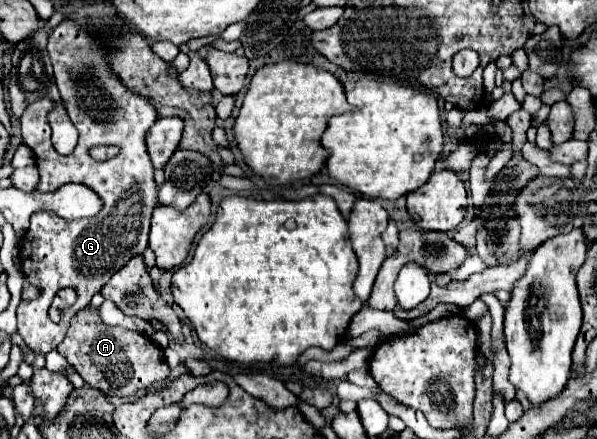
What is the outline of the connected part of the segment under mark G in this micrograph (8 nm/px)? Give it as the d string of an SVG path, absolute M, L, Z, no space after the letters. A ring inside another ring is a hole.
M64 19L48 37L48 55L52 59L60 97L70 121L80 131L78 145L70 155L60 155L50 141L46 115L52 101L36 101L26 107L20 117L24 145L34 151L36 167L40 171L38 191L54 191L64 183L84 183L104 201L100 215L90 219L64 221L54 213L36 213L30 219L30 227L22 237L18 255L28 281L40 289L40 297L18 305L18 333L34 353L46 355L56 349L70 327L70 319L90 305L92 295L98 293L130 257L142 255L148 249L150 217L158 205L158 185L146 151L146 133L158 119L158 113L150 99L132 93L108 67L106 57L114 51L110 45L114 39L118 37L102 37L88 27L80 27L74 19ZM100 145L116 145L120 153L108 161L96 161L90 155L90 149ZM64 287L72 287L78 293L78 301L64 313L60 323L52 323L48 307L56 291Z

